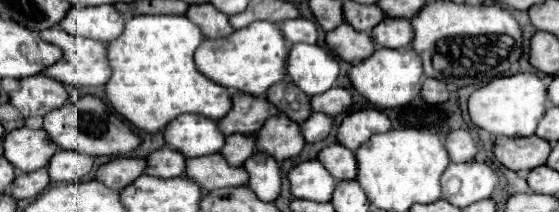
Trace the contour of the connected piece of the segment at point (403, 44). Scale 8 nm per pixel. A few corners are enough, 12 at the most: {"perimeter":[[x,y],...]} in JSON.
{"perimeter":[[384,18],[372,32],[382,48],[408,48],[412,24]]}

